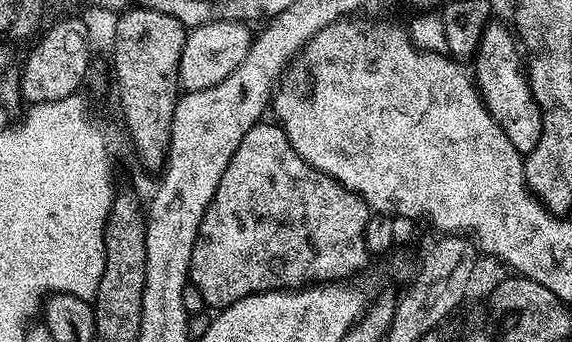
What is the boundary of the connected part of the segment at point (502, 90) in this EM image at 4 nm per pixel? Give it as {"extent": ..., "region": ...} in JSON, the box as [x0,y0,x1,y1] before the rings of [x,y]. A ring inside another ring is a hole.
{"extent":[471,20,543,156],"region":[[[497,20],[490,21],[481,37],[471,74],[487,112],[503,128],[507,140],[511,140],[511,144],[515,144],[517,151],[524,156],[532,152],[535,144],[539,144],[539,136],[543,132],[543,120],[539,104],[533,99],[526,67],[524,65],[521,67],[521,58],[517,55],[517,42],[513,39],[514,31],[510,30]]]}

